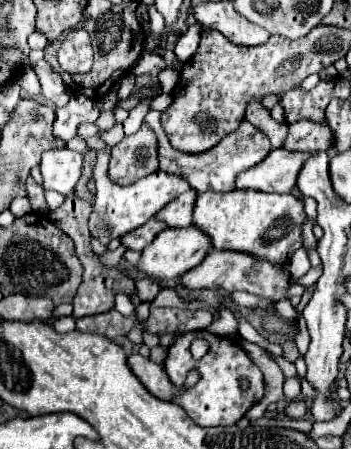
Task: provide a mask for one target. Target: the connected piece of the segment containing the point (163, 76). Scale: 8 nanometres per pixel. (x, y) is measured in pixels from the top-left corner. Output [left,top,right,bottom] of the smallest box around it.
[158,69,180,93]

